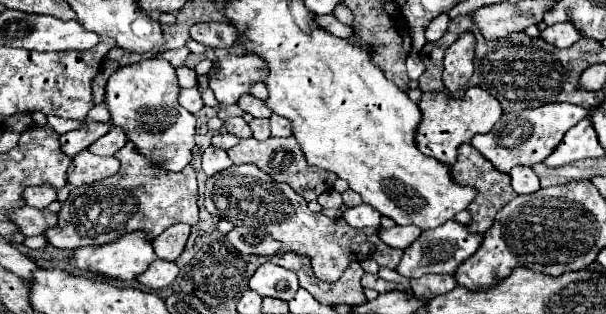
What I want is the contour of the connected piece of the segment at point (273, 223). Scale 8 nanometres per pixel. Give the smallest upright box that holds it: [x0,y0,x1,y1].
[204,164,402,282]

